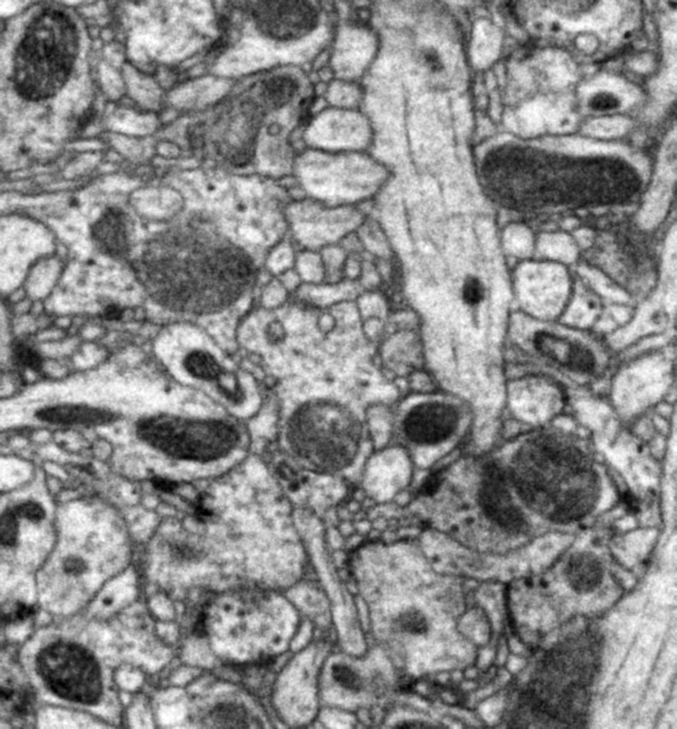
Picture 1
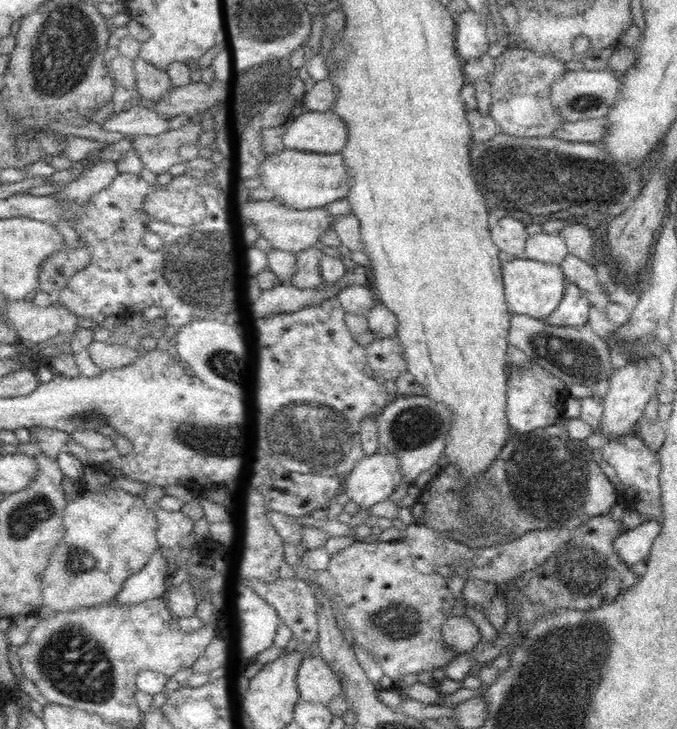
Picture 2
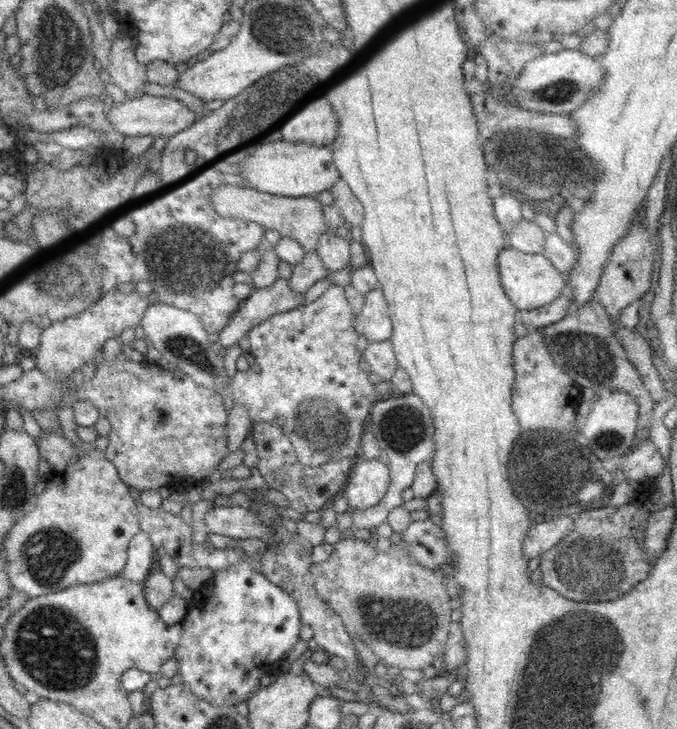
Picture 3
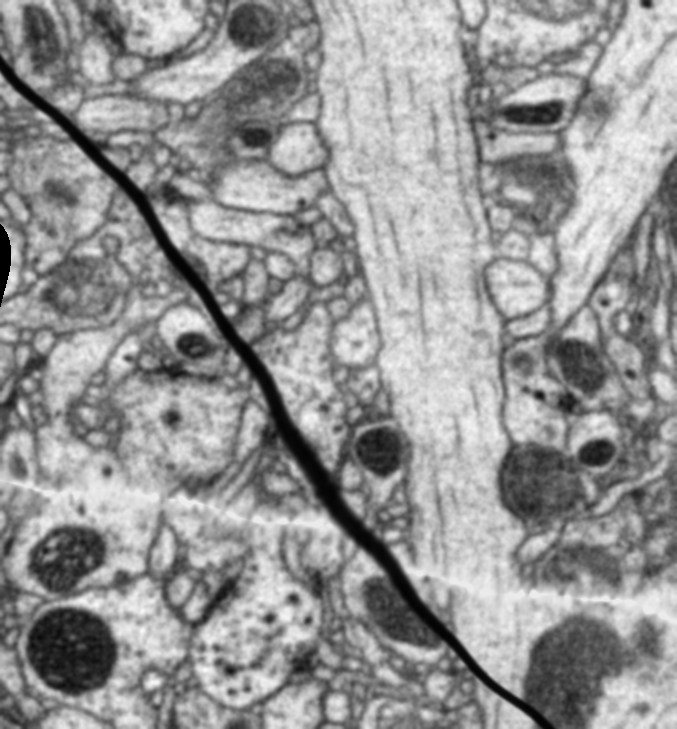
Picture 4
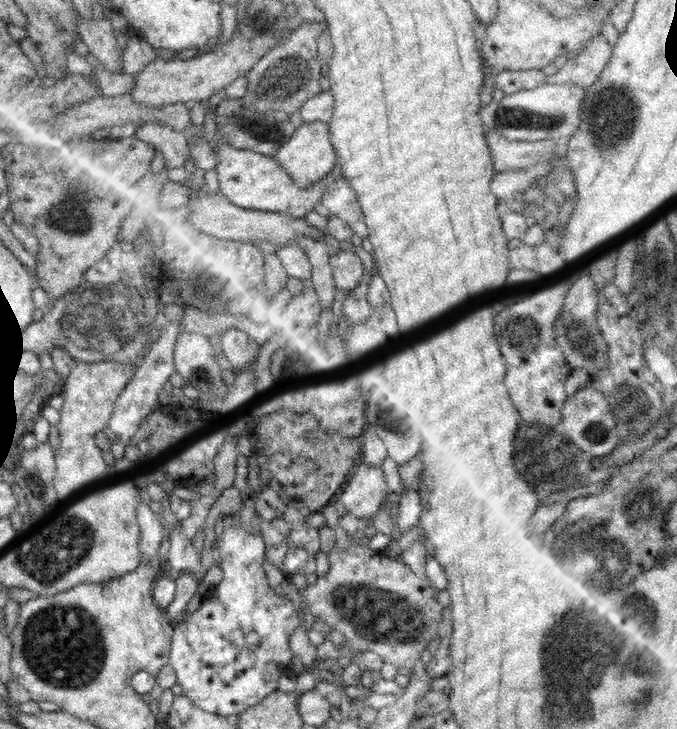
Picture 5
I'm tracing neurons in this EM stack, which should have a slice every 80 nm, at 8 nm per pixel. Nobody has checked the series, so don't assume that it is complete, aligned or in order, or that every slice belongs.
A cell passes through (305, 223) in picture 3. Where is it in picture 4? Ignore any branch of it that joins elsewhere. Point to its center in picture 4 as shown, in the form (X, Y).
(284, 234)

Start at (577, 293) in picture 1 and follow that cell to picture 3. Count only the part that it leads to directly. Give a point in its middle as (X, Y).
(550, 314)

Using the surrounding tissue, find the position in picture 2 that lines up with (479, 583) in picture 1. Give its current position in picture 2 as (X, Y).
(471, 583)

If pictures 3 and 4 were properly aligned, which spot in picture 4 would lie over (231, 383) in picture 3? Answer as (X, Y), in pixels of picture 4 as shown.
(247, 379)

